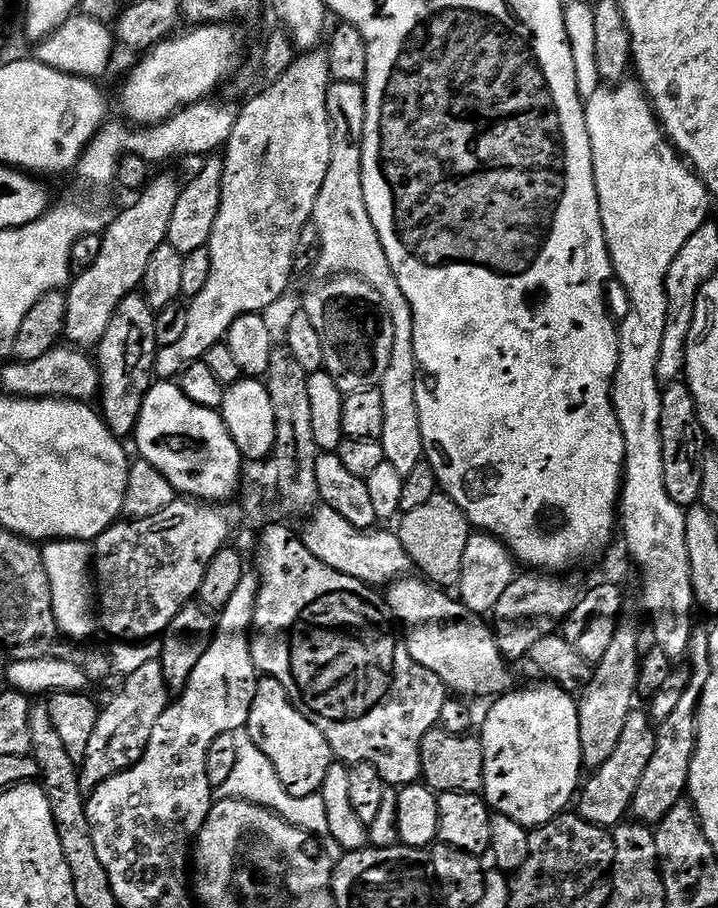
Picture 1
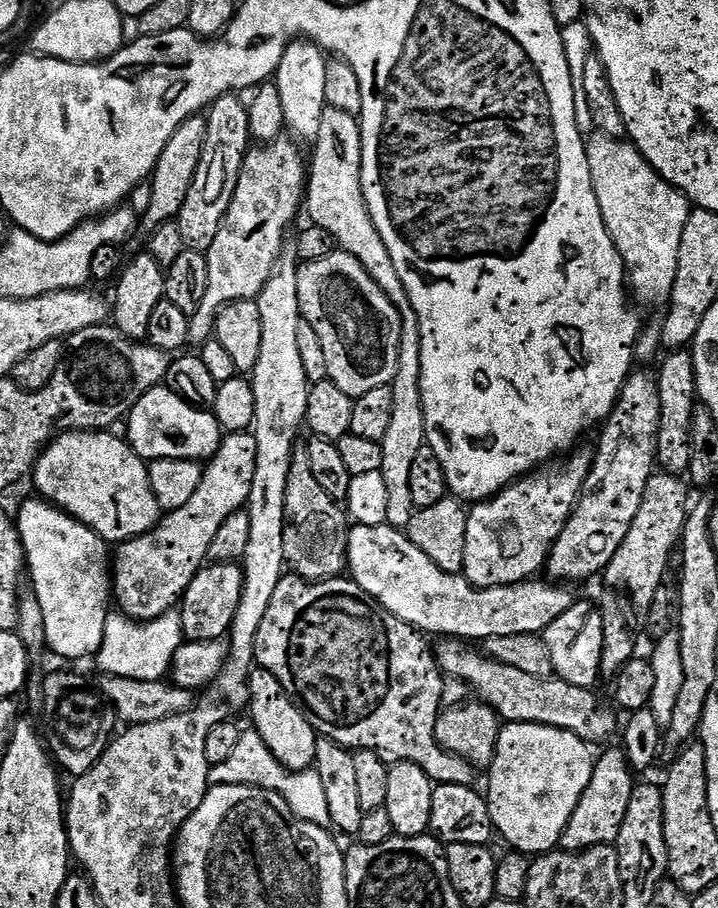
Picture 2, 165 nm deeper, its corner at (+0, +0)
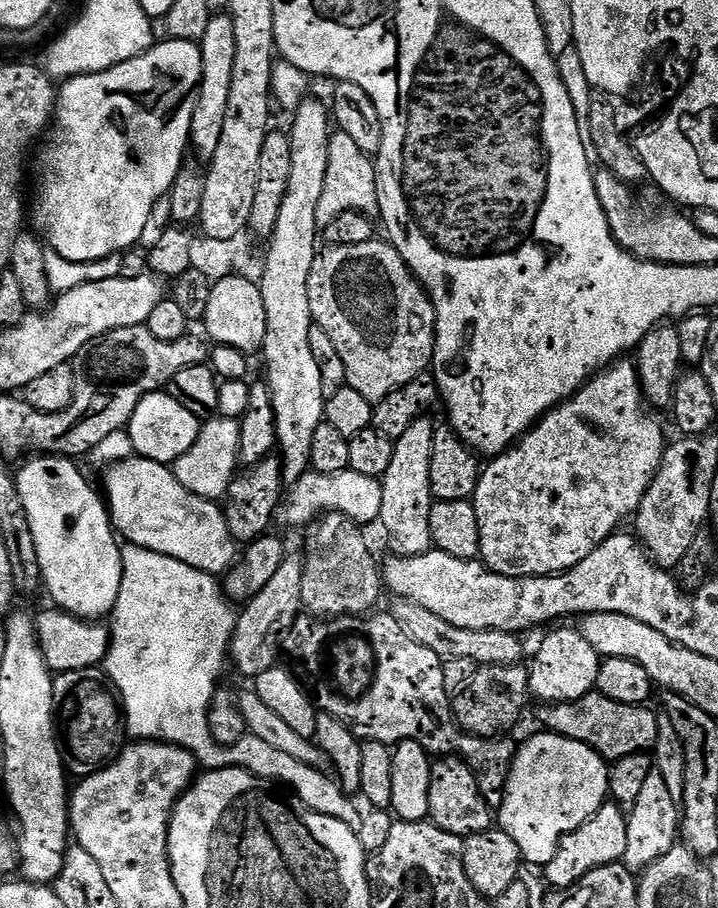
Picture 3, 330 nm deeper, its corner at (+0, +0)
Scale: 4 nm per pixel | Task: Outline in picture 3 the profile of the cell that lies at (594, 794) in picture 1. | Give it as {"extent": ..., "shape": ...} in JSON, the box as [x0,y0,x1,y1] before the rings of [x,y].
{"extent":[542,802,626,889],"shape":[[[612,802],[605,803],[585,824],[578,826],[569,836],[561,840],[554,858],[543,865],[542,872],[552,883],[553,889],[569,888],[574,882],[581,880],[586,874],[598,870],[607,864],[623,861],[626,854],[626,823],[625,813],[619,812]]]}

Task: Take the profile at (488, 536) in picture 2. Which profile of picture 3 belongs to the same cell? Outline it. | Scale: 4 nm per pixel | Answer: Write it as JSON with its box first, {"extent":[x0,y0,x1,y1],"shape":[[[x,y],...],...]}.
{"extent":[474,358,666,576],"shape":[[[621,358],[597,372],[569,400],[562,401],[557,408],[551,408],[546,412],[542,419],[537,420],[529,431],[509,447],[507,452],[501,452],[499,456],[489,459],[486,467],[480,473],[480,481],[474,497],[478,514],[478,534],[480,535],[479,559],[483,564],[491,572],[497,572],[503,576],[555,576],[566,571],[567,568],[578,566],[578,562],[582,562],[598,545],[606,542],[606,538],[614,535],[619,529],[616,527],[627,516],[628,519],[635,517],[646,490],[652,485],[652,479],[656,477],[656,471],[660,469],[666,447],[664,428],[660,425],[659,418],[651,416],[651,414],[656,415],[646,407],[646,399],[636,373],[635,363],[631,359]]]}

